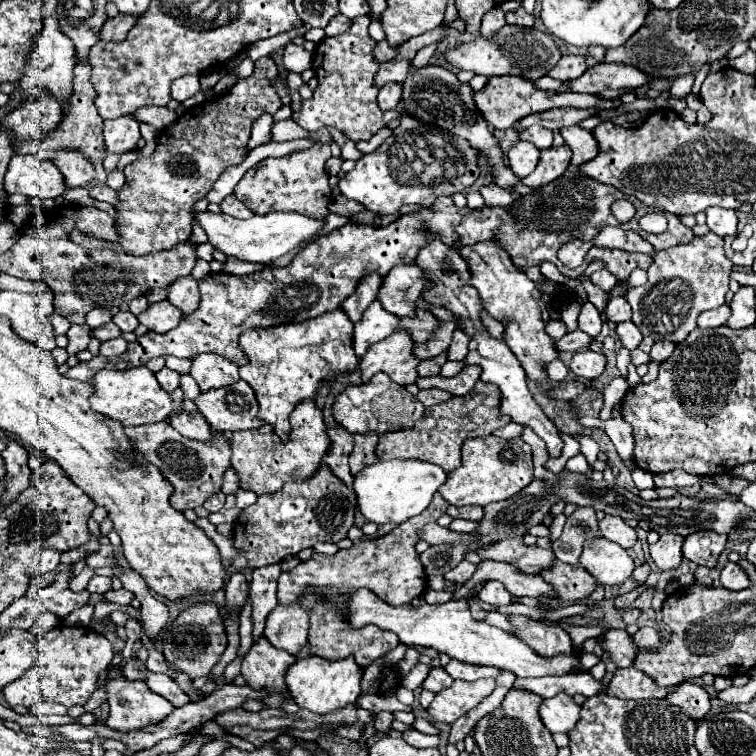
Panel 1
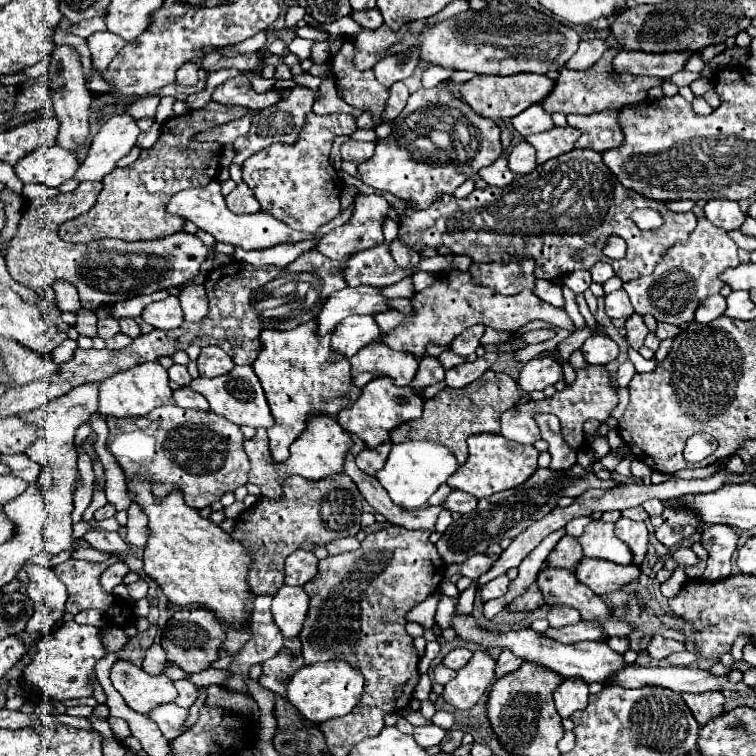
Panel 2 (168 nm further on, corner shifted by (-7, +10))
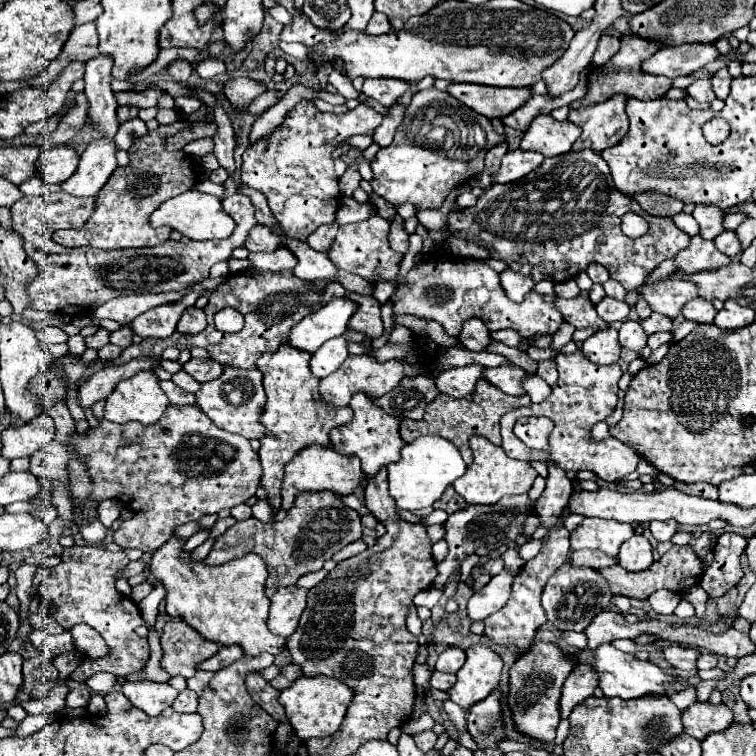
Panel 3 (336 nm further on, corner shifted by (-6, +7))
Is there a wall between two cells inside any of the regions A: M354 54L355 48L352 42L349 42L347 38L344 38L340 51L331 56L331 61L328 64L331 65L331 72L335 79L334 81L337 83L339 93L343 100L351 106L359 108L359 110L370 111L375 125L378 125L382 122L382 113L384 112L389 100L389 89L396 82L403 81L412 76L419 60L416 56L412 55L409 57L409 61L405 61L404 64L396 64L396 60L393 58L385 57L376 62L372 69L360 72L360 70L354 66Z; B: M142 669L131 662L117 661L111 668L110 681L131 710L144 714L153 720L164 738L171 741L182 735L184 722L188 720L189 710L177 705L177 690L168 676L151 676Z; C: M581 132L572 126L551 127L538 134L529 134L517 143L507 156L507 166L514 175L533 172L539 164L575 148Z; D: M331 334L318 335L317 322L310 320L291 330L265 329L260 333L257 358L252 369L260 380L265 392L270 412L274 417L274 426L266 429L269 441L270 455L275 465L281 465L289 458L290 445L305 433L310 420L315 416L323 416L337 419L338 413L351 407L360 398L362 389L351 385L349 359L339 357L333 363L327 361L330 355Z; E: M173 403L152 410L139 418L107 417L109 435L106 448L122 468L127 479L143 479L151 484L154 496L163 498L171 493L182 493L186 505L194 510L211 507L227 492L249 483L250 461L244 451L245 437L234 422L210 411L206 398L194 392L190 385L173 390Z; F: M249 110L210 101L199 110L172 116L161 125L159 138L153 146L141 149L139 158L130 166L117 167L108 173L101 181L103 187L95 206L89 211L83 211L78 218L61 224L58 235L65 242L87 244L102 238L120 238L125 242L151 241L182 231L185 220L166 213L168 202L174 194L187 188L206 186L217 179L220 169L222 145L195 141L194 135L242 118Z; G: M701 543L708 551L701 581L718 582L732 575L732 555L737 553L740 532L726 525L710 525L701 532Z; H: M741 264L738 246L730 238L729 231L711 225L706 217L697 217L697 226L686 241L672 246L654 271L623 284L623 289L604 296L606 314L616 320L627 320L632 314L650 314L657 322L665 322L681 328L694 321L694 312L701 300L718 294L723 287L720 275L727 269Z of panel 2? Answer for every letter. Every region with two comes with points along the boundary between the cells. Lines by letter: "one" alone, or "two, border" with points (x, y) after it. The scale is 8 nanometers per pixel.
A: two, border (372, 69), (375, 79), (388, 89)
B: two, border (175, 702), (168, 701), (156, 705), (145, 714)
C: two, border (522, 139), (533, 147), (535, 161), (538, 164)
D: one
E: two, border (173, 403), (182, 407), (209, 411)
F: one
G: one
H: two, border (623, 288), (627, 293), (634, 313)

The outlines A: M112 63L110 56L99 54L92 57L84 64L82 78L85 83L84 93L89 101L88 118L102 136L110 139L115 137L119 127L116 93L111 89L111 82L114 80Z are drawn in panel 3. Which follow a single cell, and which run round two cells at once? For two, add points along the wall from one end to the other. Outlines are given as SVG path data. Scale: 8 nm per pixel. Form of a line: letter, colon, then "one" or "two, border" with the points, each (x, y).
A: one

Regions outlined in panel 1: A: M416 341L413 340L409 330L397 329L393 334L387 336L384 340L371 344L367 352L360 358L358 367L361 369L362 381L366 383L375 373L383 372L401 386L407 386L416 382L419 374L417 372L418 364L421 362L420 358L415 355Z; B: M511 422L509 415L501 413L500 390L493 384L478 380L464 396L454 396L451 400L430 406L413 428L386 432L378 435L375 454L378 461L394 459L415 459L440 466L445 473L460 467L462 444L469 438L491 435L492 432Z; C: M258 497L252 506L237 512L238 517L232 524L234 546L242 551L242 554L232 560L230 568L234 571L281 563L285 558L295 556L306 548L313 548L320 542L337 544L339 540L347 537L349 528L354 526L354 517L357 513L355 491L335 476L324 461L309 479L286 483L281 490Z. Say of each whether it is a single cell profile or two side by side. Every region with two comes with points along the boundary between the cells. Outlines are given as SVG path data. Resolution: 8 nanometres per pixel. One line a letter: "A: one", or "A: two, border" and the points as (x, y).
A: one
B: one
C: one

